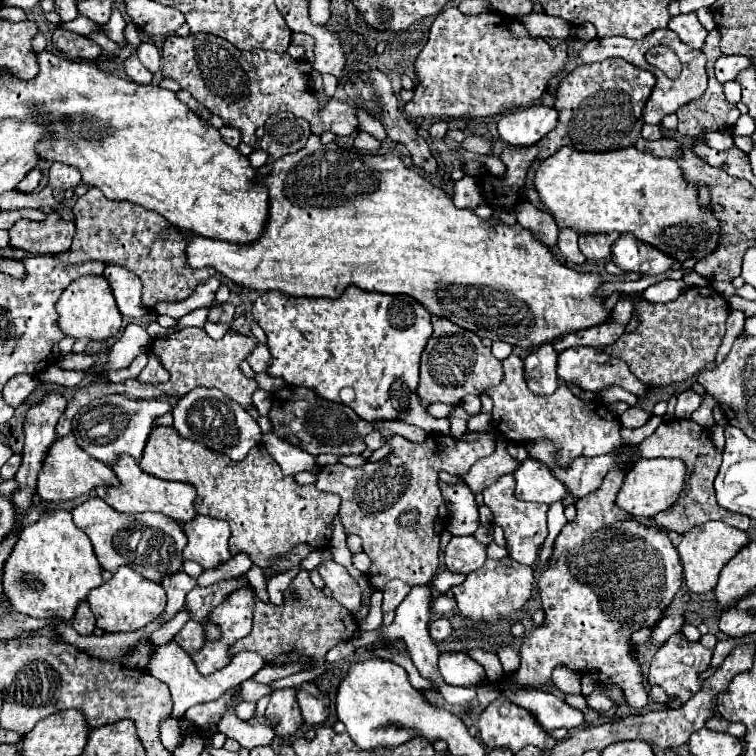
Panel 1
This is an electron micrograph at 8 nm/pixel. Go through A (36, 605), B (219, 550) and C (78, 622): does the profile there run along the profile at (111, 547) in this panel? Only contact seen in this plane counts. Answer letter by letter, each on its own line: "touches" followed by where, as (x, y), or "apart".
A: touches (88, 539)
B: touches (186, 539)
C: apart

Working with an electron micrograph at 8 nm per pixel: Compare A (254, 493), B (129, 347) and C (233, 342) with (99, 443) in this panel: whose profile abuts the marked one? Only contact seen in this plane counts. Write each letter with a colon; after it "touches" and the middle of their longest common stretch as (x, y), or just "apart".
A: touches (146, 442)
B: apart
C: touches (109, 395)

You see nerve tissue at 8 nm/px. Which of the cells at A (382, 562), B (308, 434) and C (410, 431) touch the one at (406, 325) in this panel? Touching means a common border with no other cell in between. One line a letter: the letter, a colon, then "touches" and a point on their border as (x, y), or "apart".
A: touches (441, 434)
B: touches (314, 391)
C: touches (404, 423)

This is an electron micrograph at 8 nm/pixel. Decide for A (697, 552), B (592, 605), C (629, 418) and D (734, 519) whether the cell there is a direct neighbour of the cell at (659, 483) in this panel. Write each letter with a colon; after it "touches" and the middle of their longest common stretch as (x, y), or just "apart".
A: apart
B: touches (618, 492)
C: apart
D: touches (684, 480)

